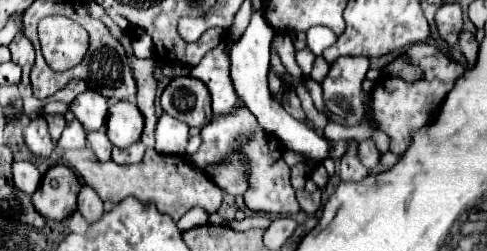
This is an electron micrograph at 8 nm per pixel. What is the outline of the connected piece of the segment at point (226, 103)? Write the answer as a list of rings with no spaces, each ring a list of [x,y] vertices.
[[[224,39],[222,45],[212,49],[198,63],[198,67],[194,67],[190,71],[192,77],[200,79],[208,87],[208,91],[212,95],[214,117],[232,113],[238,105],[238,95],[234,93],[234,87],[230,81],[230,59],[228,59],[230,45],[232,45],[232,41]]]

